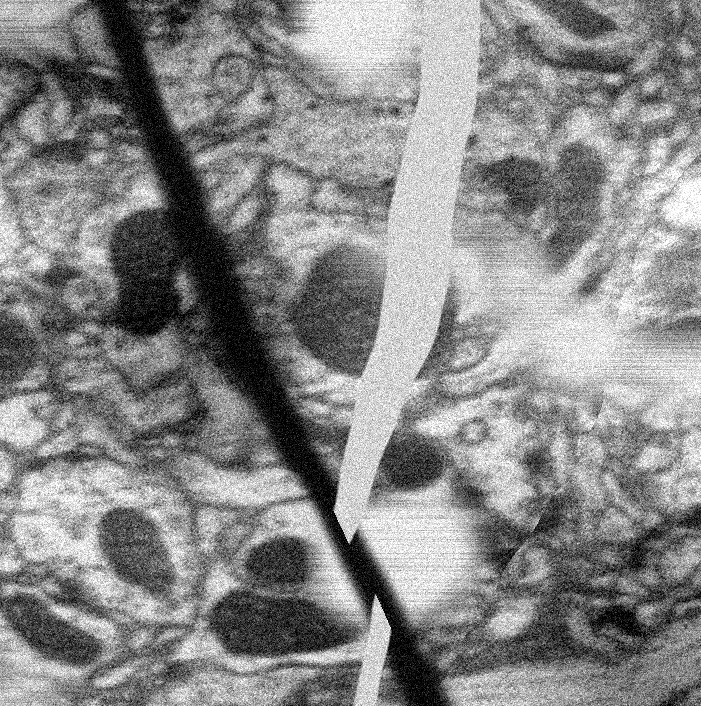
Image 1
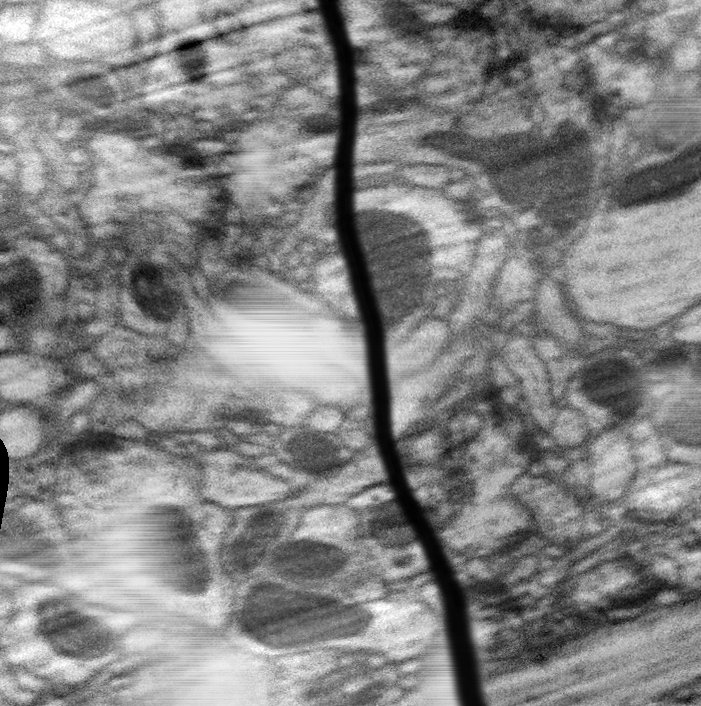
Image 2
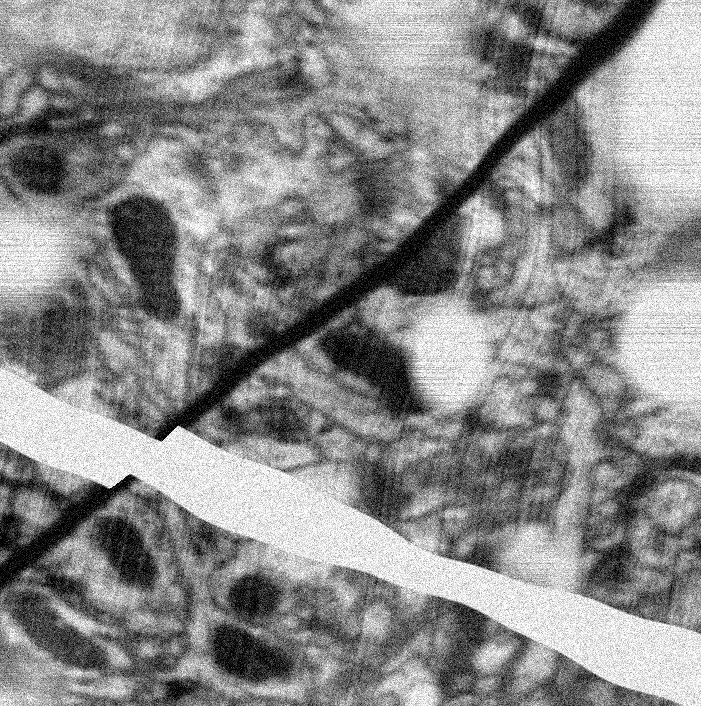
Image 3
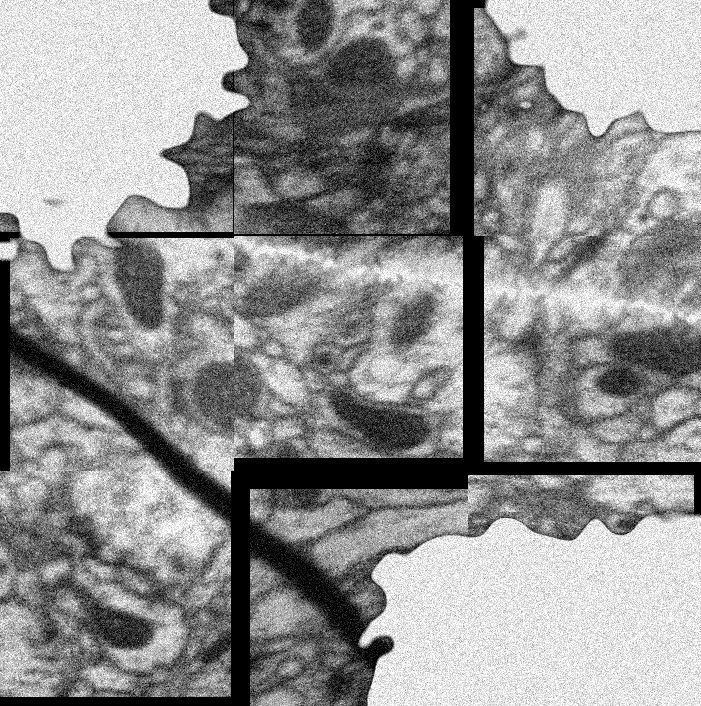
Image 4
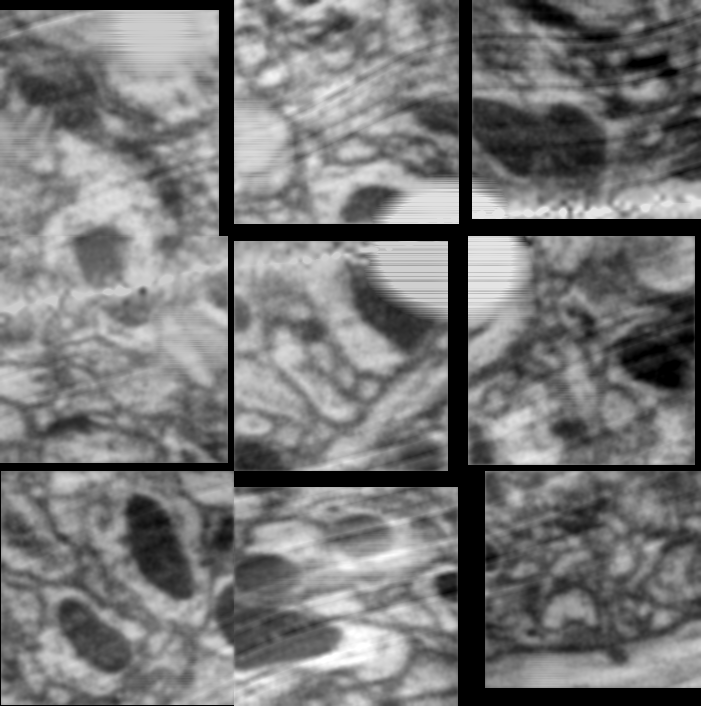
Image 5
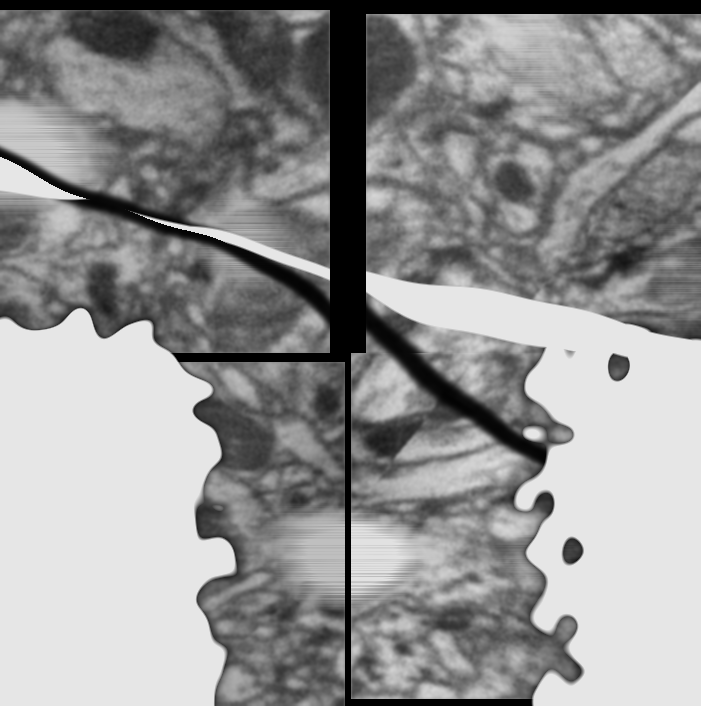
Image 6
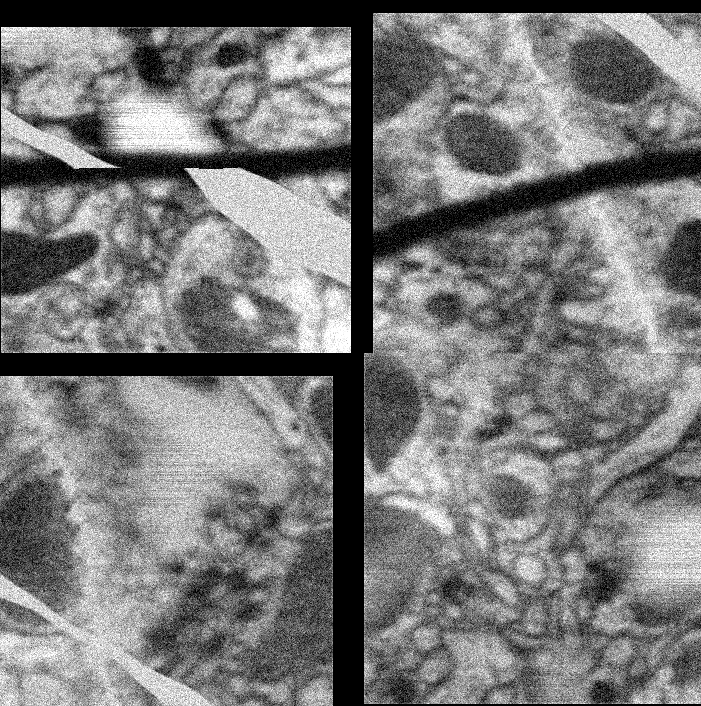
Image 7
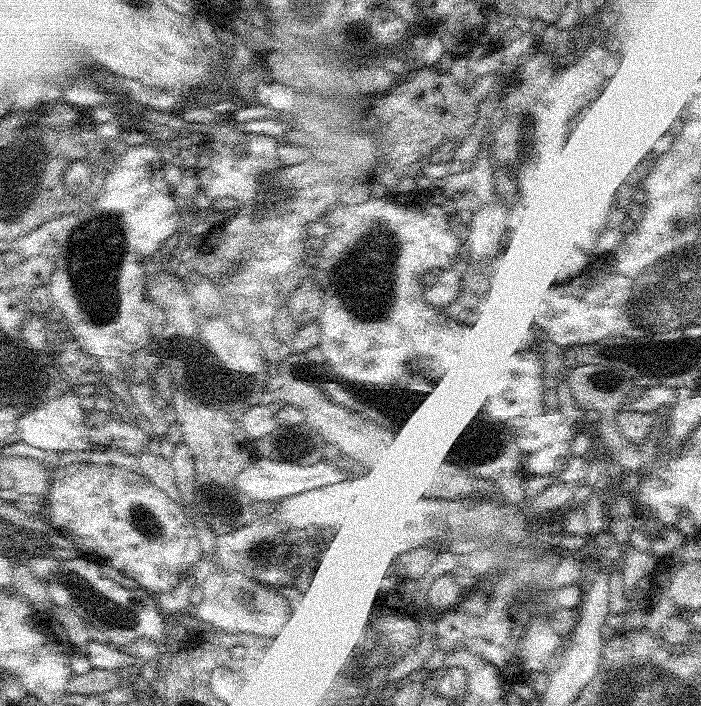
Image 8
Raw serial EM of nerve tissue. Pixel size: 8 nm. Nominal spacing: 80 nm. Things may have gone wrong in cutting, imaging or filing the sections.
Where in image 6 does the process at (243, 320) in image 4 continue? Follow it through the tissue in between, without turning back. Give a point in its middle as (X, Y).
(240, 386)

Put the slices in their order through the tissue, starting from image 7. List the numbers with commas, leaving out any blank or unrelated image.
7, 6, 4, 8, 3, 1, 5, 2

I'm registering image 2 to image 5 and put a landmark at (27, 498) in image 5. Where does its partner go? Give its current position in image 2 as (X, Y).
(24, 507)

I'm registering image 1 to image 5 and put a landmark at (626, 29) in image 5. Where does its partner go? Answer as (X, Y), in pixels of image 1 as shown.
(644, 53)

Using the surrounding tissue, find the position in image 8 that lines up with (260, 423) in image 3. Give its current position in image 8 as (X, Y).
(266, 451)

